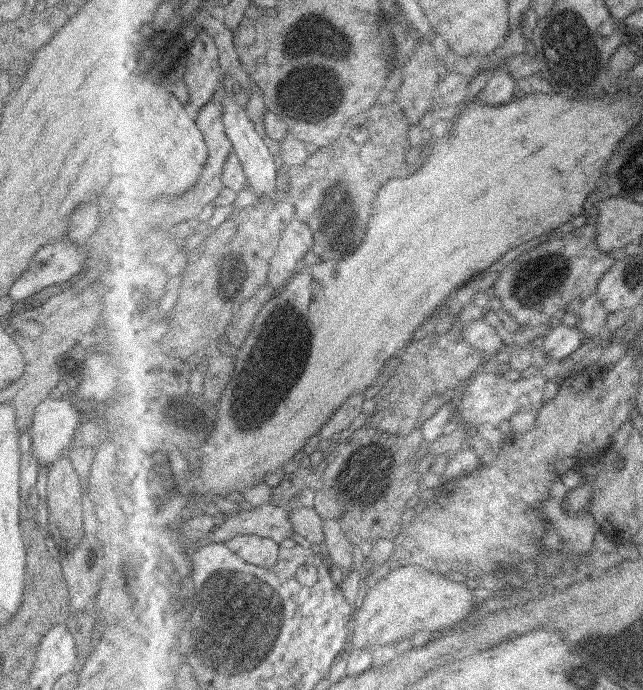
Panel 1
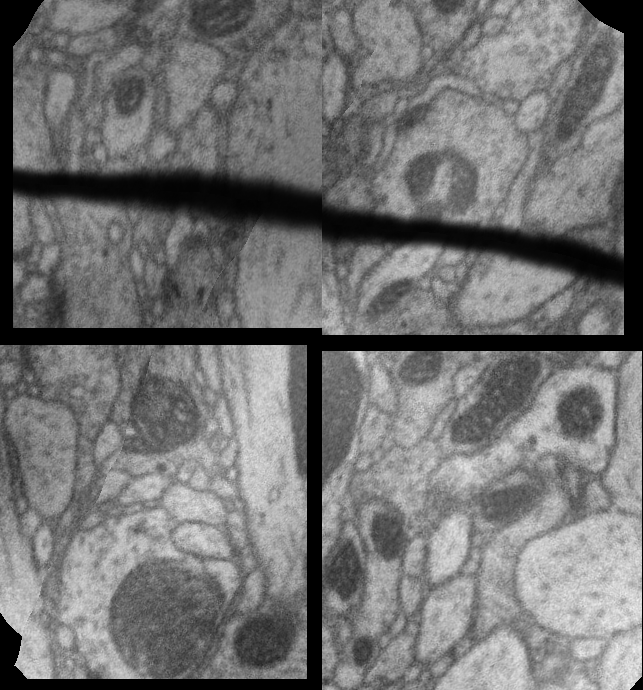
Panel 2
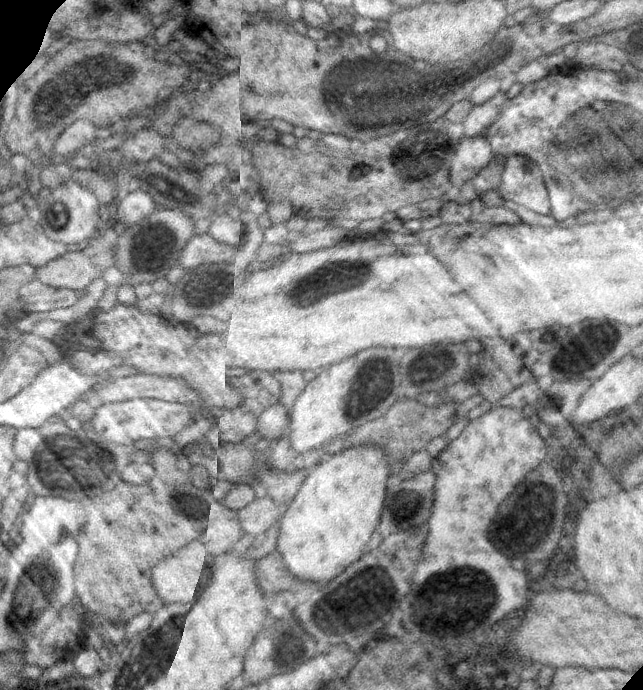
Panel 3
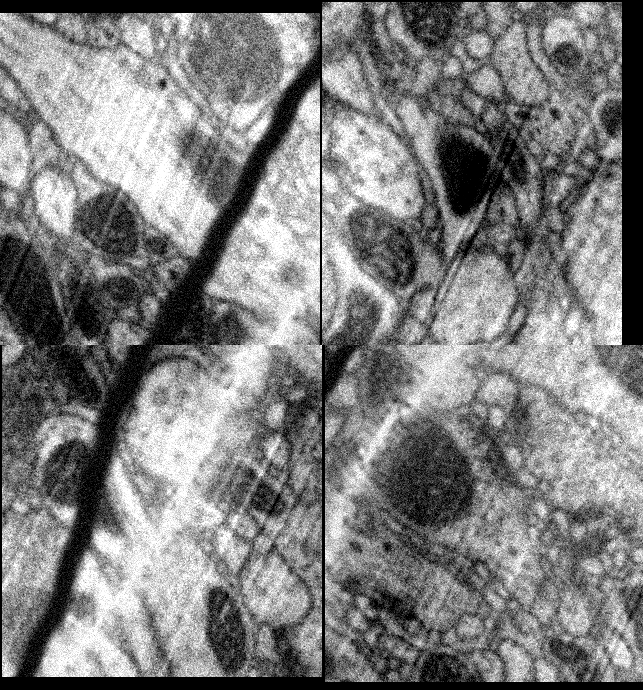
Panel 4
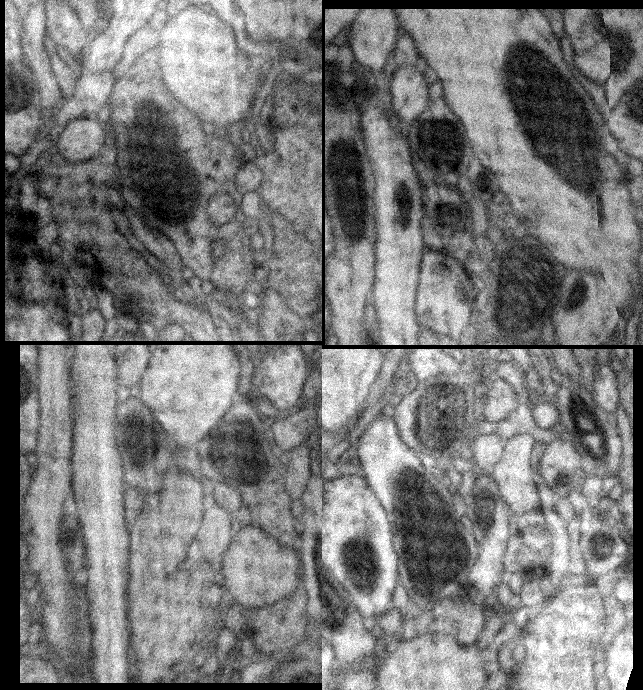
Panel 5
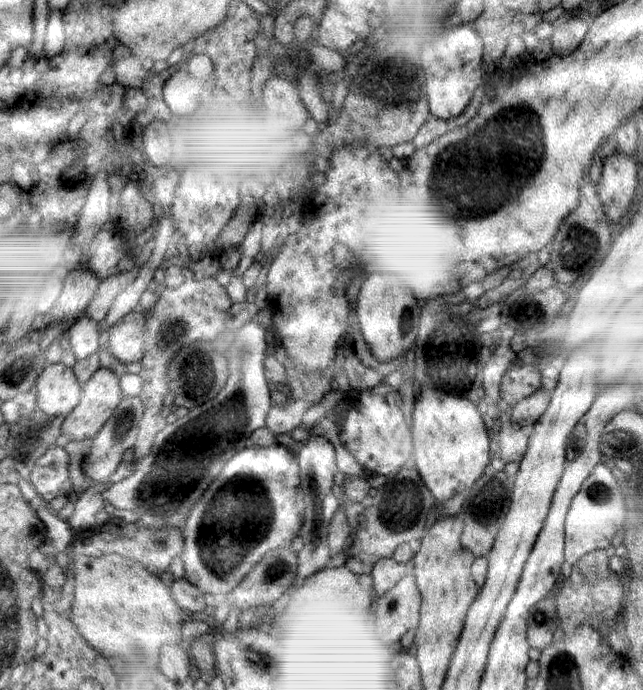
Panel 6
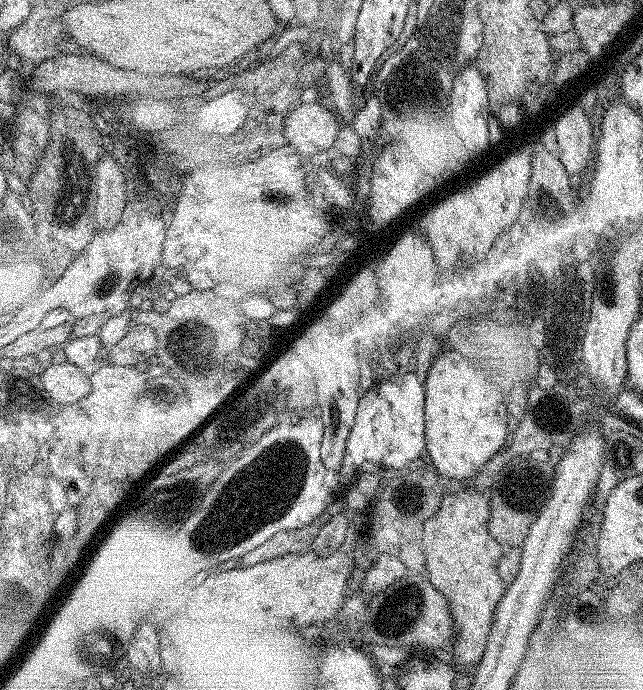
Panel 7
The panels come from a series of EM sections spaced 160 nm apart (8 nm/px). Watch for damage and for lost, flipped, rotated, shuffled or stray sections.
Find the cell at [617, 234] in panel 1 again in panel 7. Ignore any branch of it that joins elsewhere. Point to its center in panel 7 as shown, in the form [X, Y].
[118, 384]

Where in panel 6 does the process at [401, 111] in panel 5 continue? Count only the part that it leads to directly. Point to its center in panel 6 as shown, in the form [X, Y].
[619, 180]

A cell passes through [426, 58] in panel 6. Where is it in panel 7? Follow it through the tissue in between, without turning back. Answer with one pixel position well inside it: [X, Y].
[468, 117]

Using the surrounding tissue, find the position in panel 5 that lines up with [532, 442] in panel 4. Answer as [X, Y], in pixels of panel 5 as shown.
[284, 176]

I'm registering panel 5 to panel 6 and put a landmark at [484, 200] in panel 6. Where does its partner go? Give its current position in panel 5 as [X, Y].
[532, 133]

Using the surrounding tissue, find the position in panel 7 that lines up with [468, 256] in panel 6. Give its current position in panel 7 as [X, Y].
[468, 241]

